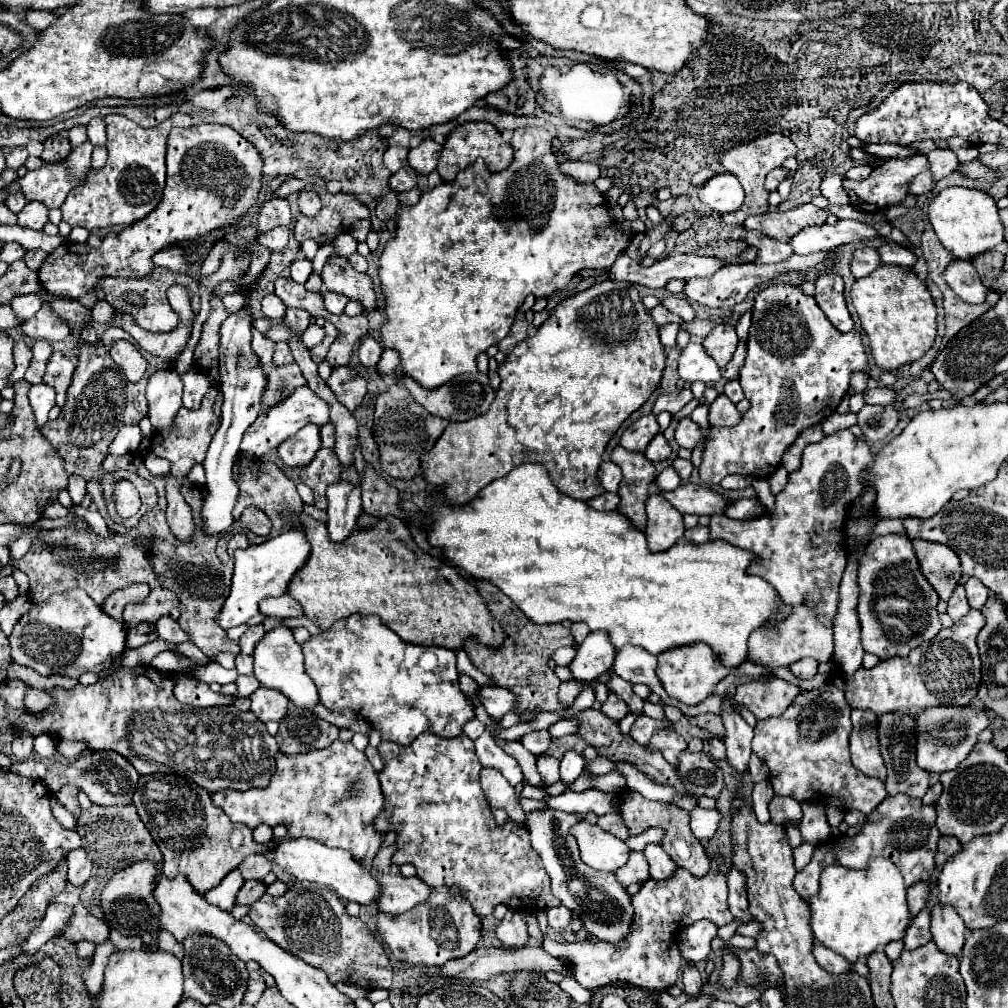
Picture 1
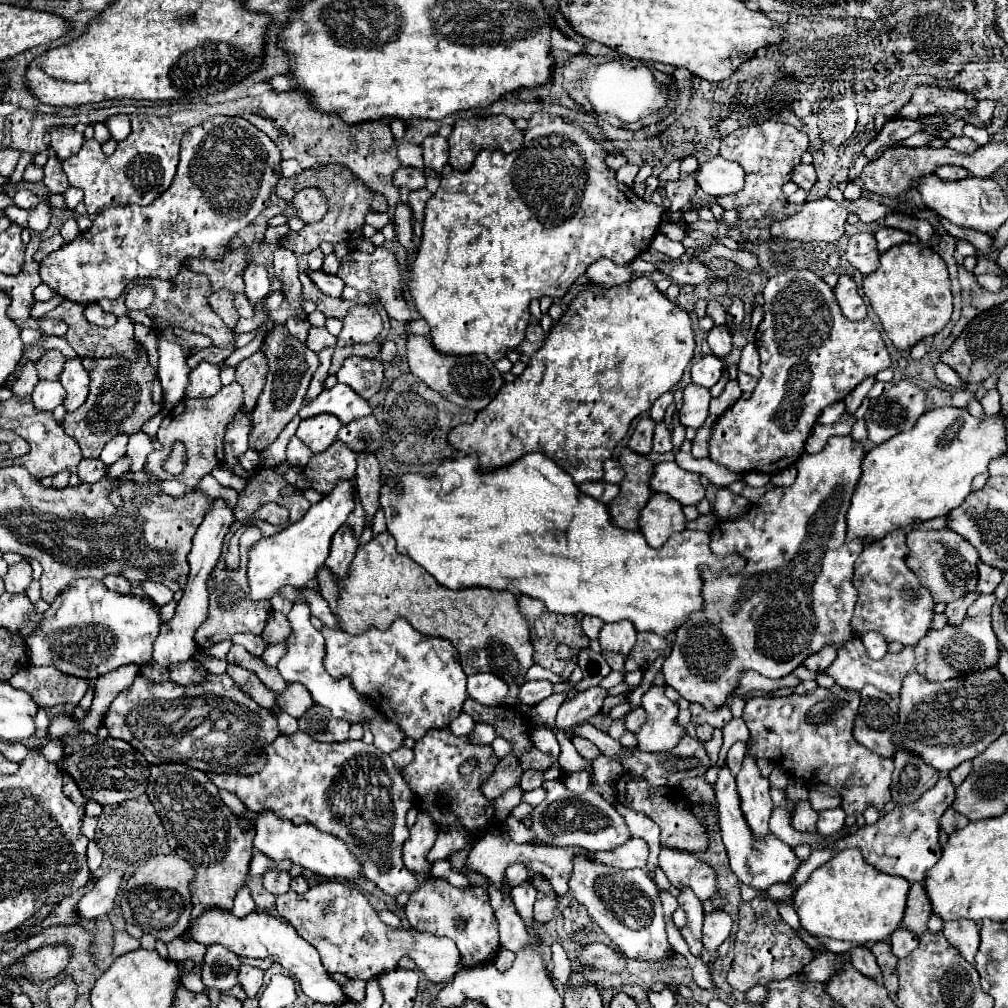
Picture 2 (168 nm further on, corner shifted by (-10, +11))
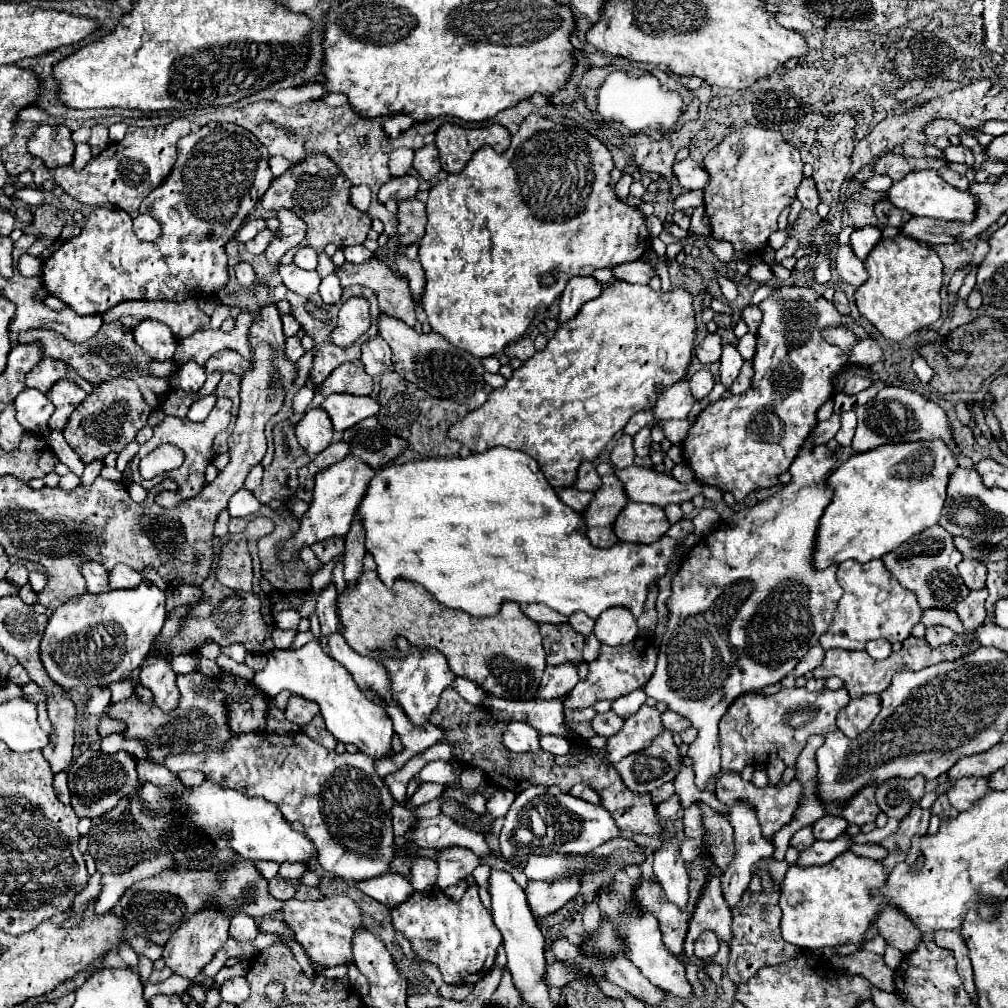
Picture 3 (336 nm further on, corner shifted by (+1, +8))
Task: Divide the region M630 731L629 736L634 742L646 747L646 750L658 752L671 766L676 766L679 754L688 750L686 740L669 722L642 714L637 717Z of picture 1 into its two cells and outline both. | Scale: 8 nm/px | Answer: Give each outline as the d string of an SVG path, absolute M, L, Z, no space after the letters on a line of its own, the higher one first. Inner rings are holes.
M642 714L637 717L637 720L633 723L629 736L633 738L634 742L645 746L648 741L651 740L651 737L657 728L664 728L670 725L669 722L663 722L662 720L660 721L654 718L652 719L652 717L647 717L647 715Z
M670 725L657 728L644 747L651 752L658 752L671 766L676 766L679 754L688 750L688 743L675 731L673 725Z

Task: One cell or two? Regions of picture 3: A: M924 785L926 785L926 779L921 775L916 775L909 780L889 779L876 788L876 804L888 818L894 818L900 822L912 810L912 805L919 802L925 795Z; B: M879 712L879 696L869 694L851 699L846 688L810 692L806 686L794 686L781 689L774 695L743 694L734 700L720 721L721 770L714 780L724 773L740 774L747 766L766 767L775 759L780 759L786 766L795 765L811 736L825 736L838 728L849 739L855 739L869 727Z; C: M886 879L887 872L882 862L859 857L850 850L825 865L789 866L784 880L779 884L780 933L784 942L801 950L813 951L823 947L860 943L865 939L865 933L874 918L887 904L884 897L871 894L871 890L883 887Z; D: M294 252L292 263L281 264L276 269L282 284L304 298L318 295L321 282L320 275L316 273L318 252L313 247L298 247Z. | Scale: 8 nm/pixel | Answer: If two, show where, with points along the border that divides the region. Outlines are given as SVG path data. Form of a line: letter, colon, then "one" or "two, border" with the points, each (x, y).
A: one
B: two, border (851, 699), (837, 713), (835, 717), (837, 727)
C: one
D: two, border (293, 261), (301, 268), (315, 270)

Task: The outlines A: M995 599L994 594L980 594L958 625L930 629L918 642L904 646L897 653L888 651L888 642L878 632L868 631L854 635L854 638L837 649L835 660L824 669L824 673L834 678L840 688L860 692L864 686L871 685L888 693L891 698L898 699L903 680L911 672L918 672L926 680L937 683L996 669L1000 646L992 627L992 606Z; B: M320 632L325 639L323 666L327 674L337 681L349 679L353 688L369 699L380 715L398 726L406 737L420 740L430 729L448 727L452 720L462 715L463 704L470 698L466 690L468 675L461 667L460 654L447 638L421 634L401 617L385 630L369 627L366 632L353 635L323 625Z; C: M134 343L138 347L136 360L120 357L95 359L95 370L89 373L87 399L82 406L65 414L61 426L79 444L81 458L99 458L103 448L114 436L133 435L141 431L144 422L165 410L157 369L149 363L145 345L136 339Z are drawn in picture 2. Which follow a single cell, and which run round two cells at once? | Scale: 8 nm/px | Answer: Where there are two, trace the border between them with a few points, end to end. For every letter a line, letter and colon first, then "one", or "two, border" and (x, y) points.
A: two, border (858, 635), (865, 652), (873, 659), (881, 658), (888, 651)
B: one
C: one

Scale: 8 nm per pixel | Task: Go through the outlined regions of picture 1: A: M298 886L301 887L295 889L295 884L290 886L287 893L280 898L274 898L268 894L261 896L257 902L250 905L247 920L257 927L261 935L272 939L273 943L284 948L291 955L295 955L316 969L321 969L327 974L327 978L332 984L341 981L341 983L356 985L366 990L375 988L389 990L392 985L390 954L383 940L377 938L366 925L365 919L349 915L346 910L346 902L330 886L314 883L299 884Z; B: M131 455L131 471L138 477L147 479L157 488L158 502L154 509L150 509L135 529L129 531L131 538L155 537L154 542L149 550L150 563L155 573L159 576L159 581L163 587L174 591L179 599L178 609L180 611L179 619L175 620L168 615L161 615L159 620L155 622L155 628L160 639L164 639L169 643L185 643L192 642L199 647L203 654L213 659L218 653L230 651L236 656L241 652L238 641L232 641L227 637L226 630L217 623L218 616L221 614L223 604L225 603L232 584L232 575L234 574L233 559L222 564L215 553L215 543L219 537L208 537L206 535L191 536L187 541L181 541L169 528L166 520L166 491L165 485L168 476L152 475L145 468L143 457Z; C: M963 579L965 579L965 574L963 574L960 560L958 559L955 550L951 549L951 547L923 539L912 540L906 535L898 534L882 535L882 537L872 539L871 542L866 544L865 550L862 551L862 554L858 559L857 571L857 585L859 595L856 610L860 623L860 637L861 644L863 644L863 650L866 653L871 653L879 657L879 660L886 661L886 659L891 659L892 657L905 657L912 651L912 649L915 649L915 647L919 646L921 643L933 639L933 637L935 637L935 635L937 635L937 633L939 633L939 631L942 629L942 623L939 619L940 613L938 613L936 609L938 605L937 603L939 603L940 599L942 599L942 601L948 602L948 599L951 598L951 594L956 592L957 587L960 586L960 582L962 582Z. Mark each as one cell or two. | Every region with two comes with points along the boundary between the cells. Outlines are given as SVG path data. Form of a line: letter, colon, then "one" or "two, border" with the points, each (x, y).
A: one
B: two, border (178, 620), (178, 626), (190, 641)
C: two, border (911, 539), (910, 543), (920, 573), (939, 599)

